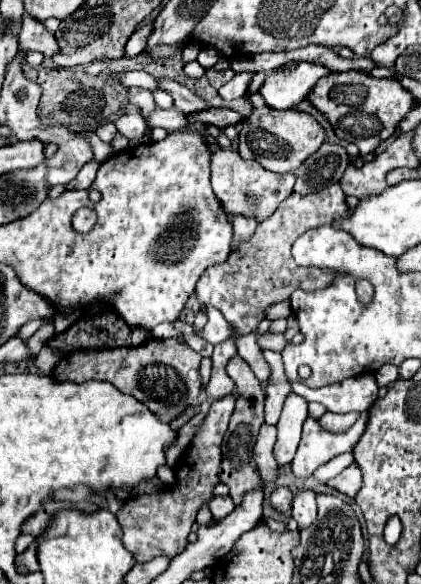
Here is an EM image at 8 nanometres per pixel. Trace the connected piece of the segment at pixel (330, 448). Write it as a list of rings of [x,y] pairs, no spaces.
[[[362,413],[362,417],[346,433],[328,433],[318,425],[316,419],[308,417],[304,423],[302,441],[296,451],[296,459],[292,461],[294,475],[308,477],[332,457],[352,451],[354,445],[358,443],[358,437],[362,437],[366,429],[366,421],[368,413]]]

